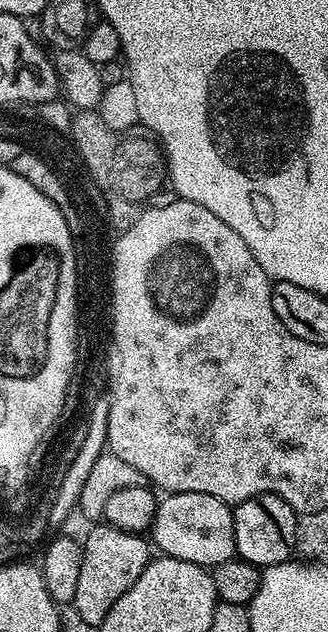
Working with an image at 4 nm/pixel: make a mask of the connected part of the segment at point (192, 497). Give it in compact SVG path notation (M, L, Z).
M176 491L167 494L165 498L158 504L152 528L153 546L157 550L159 547L163 556L207 569L235 558L234 512L231 504L216 497L208 497L208 493Z

